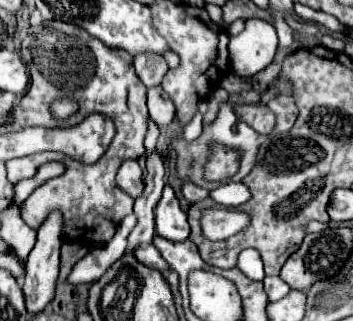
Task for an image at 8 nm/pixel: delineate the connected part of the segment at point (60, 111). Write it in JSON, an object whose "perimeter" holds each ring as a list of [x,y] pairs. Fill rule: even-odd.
{"perimeter":[[[61,99],[61,101],[53,103],[53,113],[55,113],[57,119],[65,119],[75,111],[77,111],[77,103],[71,101],[71,99]]]}

